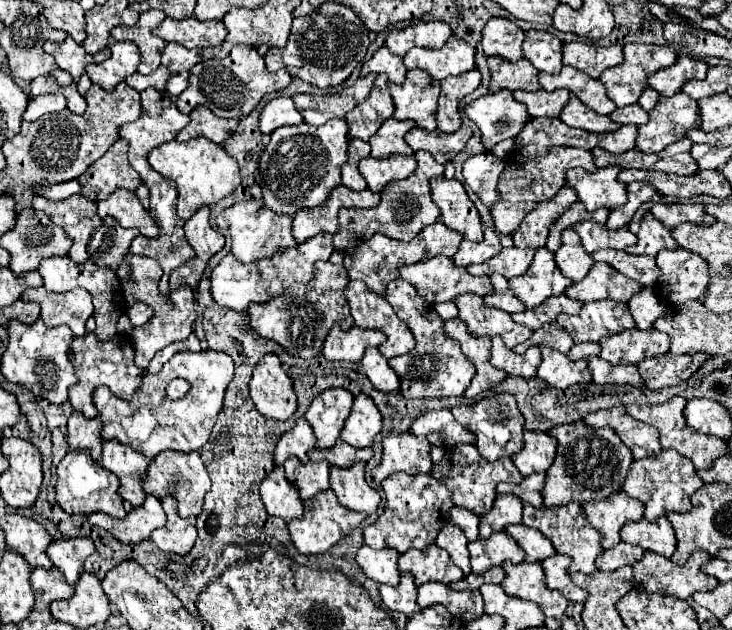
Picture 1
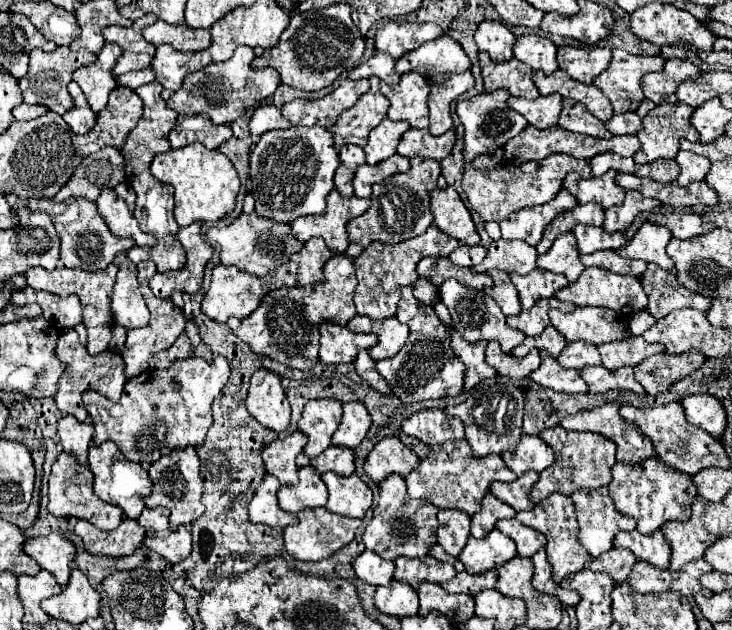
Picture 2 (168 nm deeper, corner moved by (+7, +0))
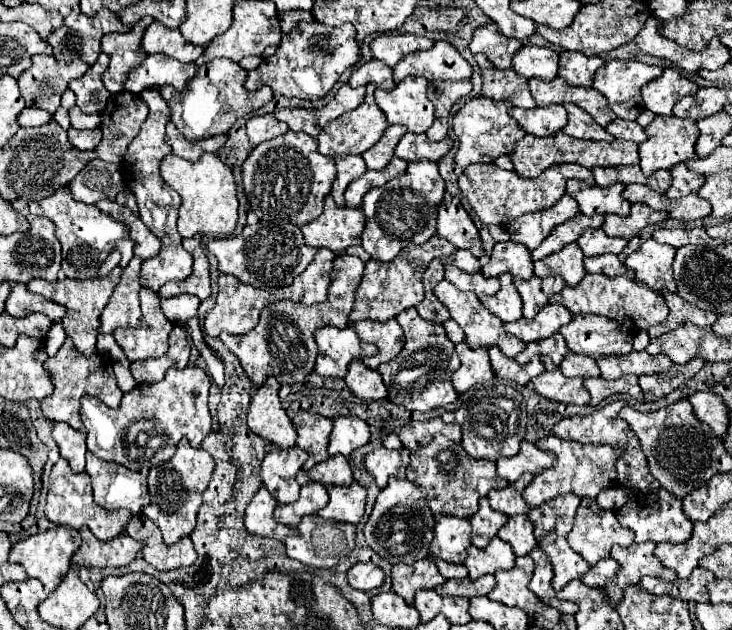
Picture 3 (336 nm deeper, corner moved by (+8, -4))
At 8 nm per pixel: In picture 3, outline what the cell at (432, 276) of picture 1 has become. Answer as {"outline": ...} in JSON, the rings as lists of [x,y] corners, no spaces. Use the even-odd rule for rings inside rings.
{"outline":[[[445,264],[445,280],[449,280],[453,286],[457,286],[457,290],[475,292],[477,296],[481,296],[481,294],[493,296],[499,290],[497,278],[485,278],[481,272],[467,274],[467,272],[459,270],[457,266],[451,266],[451,264]]]}

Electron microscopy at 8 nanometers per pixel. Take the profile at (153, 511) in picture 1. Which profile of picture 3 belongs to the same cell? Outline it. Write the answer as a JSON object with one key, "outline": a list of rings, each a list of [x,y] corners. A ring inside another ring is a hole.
{"outline":[[[83,526],[79,530],[79,534],[81,534],[81,546],[75,552],[75,556],[71,558],[73,564],[79,564],[79,566],[123,568],[129,562],[133,562],[137,552],[141,550],[141,542],[135,542],[129,534],[119,534],[107,542],[99,542],[87,530],[87,526]]]}

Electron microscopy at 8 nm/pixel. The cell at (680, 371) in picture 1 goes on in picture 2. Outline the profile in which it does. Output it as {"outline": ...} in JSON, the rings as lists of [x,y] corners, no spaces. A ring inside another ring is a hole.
{"outline":[[[688,350],[676,356],[658,354],[638,364],[634,368],[634,374],[650,396],[658,396],[666,392],[674,382],[686,378],[690,372],[700,368],[704,360],[704,354],[700,354],[698,350]]]}

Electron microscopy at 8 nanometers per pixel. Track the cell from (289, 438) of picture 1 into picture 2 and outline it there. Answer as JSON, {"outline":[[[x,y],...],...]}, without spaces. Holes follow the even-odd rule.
{"outline":[[[298,432],[268,444],[262,452],[266,472],[276,476],[280,484],[294,486],[298,482],[298,468],[294,460],[304,450],[304,446],[306,446],[306,438],[304,434],[298,434]]]}

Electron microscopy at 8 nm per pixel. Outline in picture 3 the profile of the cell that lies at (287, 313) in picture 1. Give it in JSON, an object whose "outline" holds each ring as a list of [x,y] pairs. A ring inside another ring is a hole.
{"outline":[[[339,254],[335,256],[333,262],[333,272],[331,272],[331,286],[329,286],[329,296],[325,302],[315,304],[315,306],[303,306],[299,302],[291,300],[281,300],[273,302],[271,306],[263,308],[259,324],[239,336],[231,336],[227,332],[219,334],[221,342],[239,358],[243,370],[247,376],[253,380],[255,386],[261,386],[267,376],[275,376],[281,380],[281,384],[295,384],[303,382],[313,370],[315,370],[315,358],[317,358],[317,346],[313,340],[313,334],[321,326],[337,326],[345,328],[349,324],[349,312],[353,306],[355,290],[359,288],[359,282],[363,278],[365,264],[349,254]]]}

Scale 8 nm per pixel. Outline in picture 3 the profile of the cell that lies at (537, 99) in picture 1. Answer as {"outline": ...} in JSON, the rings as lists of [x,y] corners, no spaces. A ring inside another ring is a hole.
{"outline":[[[551,104],[547,108],[511,108],[509,114],[525,128],[525,132],[535,136],[551,136],[567,124],[567,112],[561,104]]]}

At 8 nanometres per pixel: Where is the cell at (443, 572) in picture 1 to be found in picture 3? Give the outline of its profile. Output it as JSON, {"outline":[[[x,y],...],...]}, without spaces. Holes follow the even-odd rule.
{"outline":[[[427,558],[407,566],[407,564],[395,564],[393,566],[393,592],[405,598],[407,604],[413,604],[415,592],[421,588],[437,588],[445,582],[443,574],[439,574],[437,566],[429,562]]]}

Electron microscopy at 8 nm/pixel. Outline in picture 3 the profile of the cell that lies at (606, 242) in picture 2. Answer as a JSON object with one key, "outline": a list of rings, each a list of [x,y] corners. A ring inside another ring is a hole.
{"outline":[[[597,228],[597,230],[585,230],[579,236],[577,244],[585,256],[597,256],[597,254],[605,254],[605,252],[621,254],[623,248],[627,246],[627,240],[625,238],[611,238],[601,228]]]}

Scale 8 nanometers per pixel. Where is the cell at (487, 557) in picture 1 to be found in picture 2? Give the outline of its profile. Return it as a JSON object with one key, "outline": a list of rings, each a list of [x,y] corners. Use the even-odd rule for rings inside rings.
{"outline":[[[492,530],[482,540],[468,538],[464,550],[460,552],[460,560],[466,566],[468,574],[480,574],[486,570],[492,570],[516,556],[516,544],[500,534],[500,530]]]}

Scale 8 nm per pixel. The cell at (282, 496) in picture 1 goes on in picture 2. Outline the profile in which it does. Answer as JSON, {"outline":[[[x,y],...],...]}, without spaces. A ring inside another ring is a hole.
{"outline":[[[270,474],[256,488],[256,494],[248,508],[250,510],[248,520],[252,524],[266,524],[272,528],[284,528],[284,526],[296,524],[296,514],[288,514],[280,510],[278,500],[276,500],[278,488],[280,488],[280,482],[276,482],[276,478],[272,478]]]}

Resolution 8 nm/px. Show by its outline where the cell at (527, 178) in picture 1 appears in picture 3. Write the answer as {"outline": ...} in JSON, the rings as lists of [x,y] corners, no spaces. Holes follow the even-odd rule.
{"outline":[[[471,164],[459,176],[459,190],[469,200],[469,206],[485,226],[489,224],[505,226],[509,220],[519,218],[527,212],[539,212],[551,208],[565,194],[565,184],[569,178],[577,178],[587,184],[595,182],[591,170],[579,164],[555,164],[543,170],[543,174],[539,174],[537,178],[523,178],[513,170],[501,170],[495,164]]]}

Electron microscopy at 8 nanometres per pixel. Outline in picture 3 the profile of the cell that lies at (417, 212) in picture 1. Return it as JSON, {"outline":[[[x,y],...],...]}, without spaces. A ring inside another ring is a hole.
{"outline":[[[419,160],[411,162],[403,176],[393,178],[381,188],[369,190],[363,198],[365,212],[365,230],[361,236],[361,246],[371,258],[381,262],[391,262],[401,248],[409,244],[423,244],[435,234],[437,206],[443,200],[445,182],[437,170],[437,162]]]}

